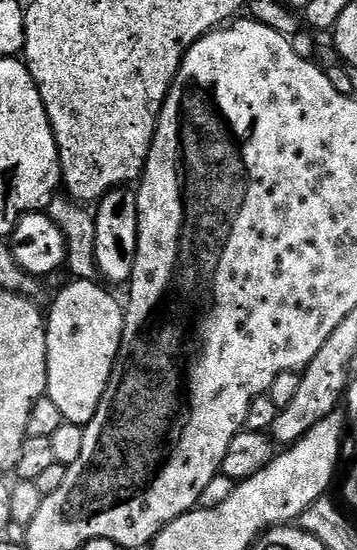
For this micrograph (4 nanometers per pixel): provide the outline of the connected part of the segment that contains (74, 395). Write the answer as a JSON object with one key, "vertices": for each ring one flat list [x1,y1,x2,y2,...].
{"vertices":[[70,282,54,298,54,304,48,310,46,318,46,343,48,344,48,384,46,393,60,408,63,419,71,426,89,427,89,422,98,414,102,406,102,397,112,386,116,367,124,349,122,333,126,327,126,315,123,303,117,302,105,285,97,286,94,282]]}

